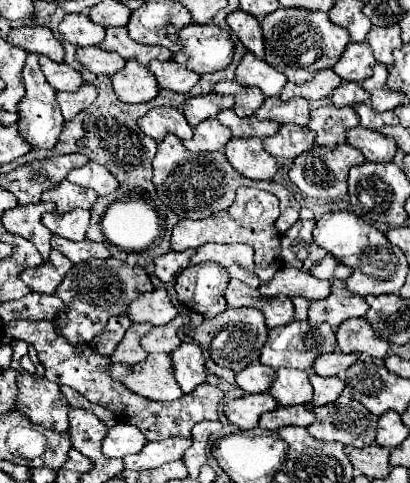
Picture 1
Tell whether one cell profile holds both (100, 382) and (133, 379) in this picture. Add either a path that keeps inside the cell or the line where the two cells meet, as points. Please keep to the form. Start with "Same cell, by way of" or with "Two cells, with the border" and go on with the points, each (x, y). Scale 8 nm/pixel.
Two cells, with the border (111, 362), (107, 374), (110, 374), (114, 381), (119, 381), (124, 387), (136, 393), (136, 395), (150, 399), (150, 401), (167, 401)

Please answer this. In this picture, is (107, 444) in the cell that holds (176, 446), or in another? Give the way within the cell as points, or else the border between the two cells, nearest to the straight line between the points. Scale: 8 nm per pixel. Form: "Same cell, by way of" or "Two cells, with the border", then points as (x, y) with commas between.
Two cells, with the border (123, 459), (125, 456), (136, 454), (142, 451), (142, 449), (146, 446), (147, 442)

